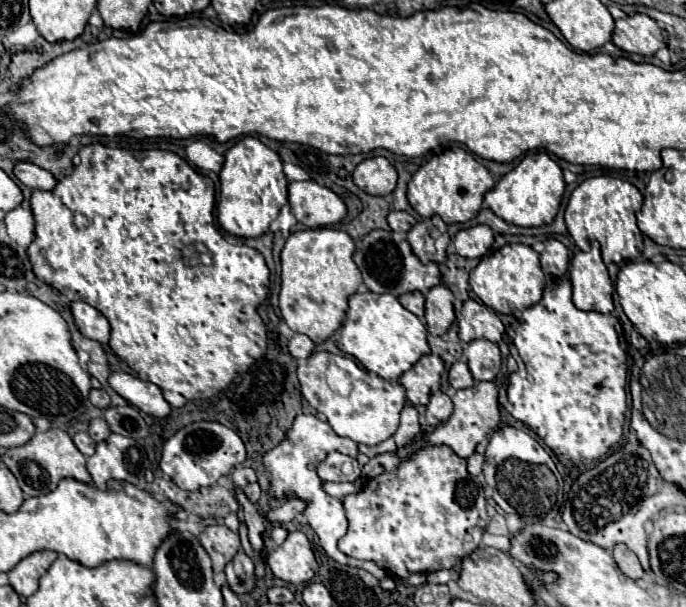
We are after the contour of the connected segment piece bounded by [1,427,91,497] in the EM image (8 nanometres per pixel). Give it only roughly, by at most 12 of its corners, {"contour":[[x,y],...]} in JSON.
{"contour":[[53,427],[1,461],[27,497],[65,477],[91,485],[85,457]]}

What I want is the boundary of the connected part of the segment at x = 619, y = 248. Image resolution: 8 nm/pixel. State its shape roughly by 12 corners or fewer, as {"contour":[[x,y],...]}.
{"contour":[[585,179],[565,223],[581,251],[599,241],[605,263],[635,261],[643,235],[639,189]]}

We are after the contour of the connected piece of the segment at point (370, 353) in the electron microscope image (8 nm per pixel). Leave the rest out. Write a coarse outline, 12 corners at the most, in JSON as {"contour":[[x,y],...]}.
{"contour":[[349,297],[337,345],[385,381],[429,353],[397,297]]}

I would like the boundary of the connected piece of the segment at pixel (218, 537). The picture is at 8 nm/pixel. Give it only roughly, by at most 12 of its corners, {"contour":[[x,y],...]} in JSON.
{"contour":[[225,525],[199,535],[201,545],[221,573],[239,551],[239,535]]}

